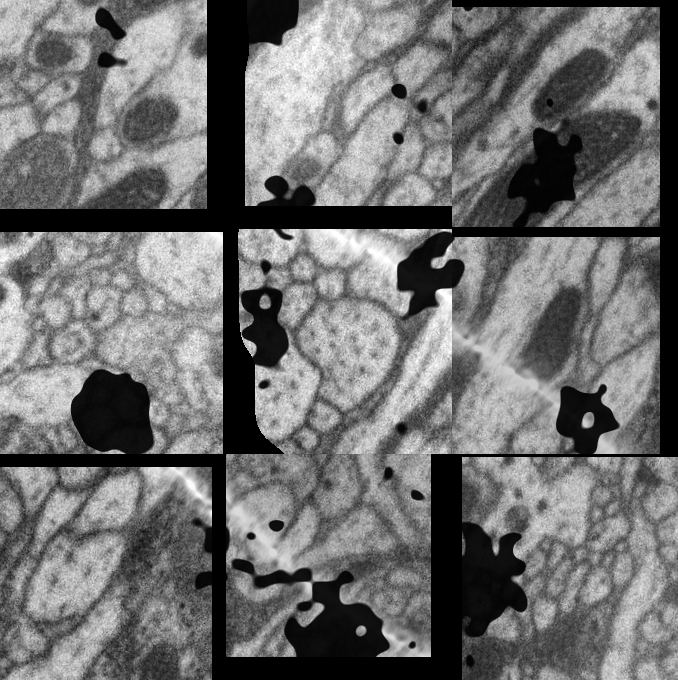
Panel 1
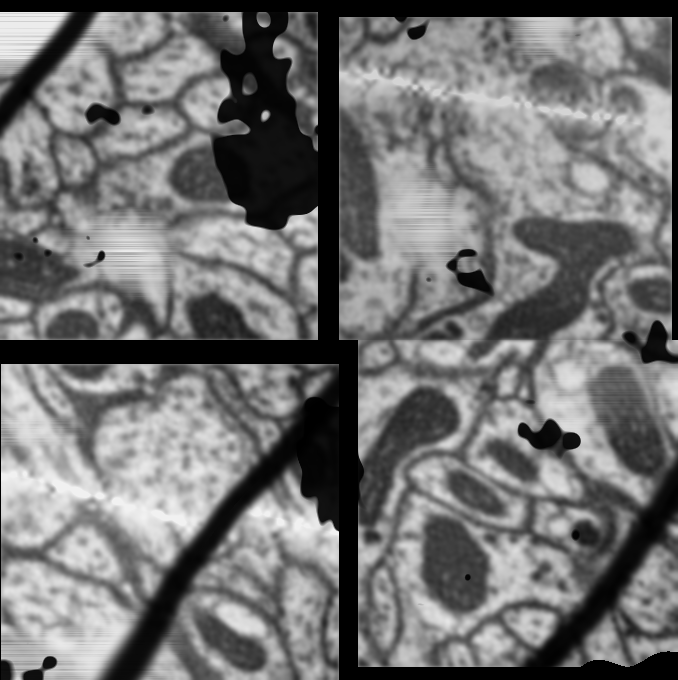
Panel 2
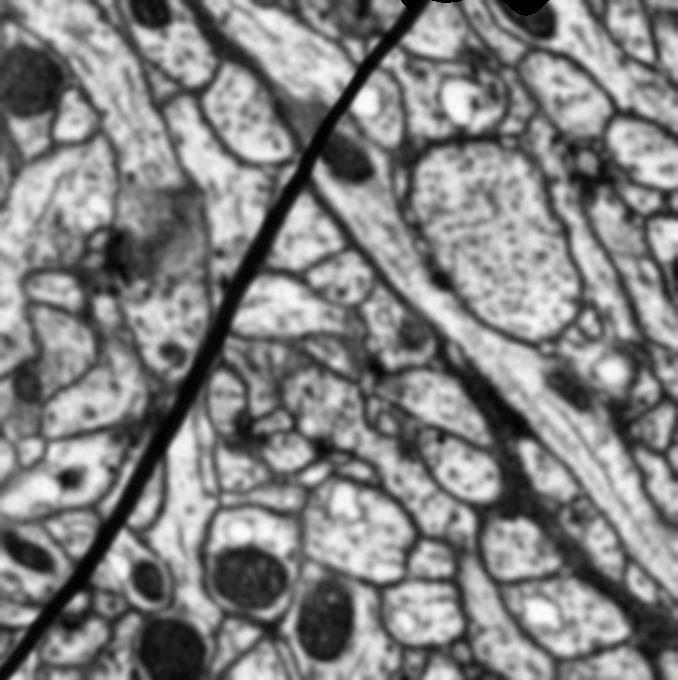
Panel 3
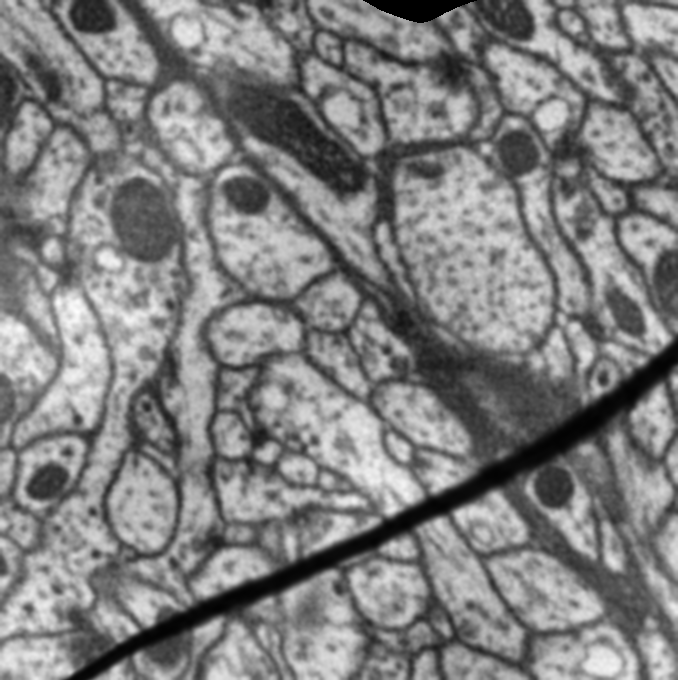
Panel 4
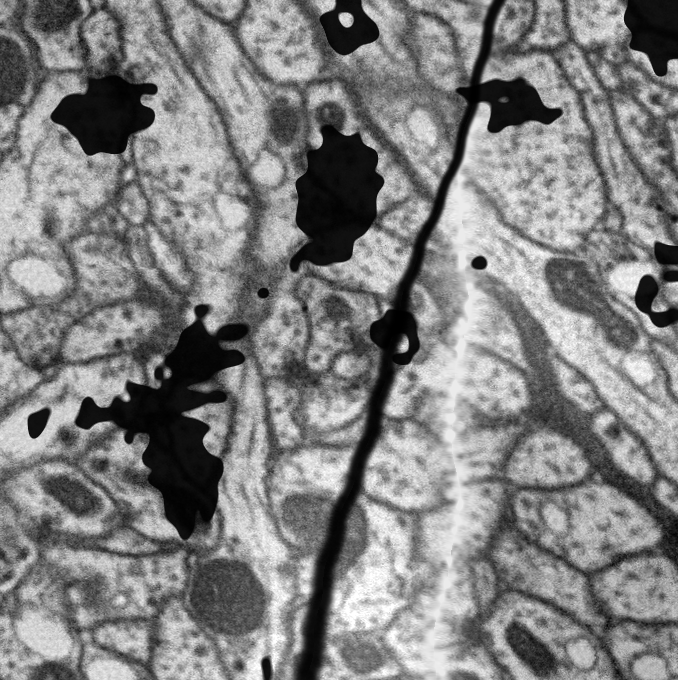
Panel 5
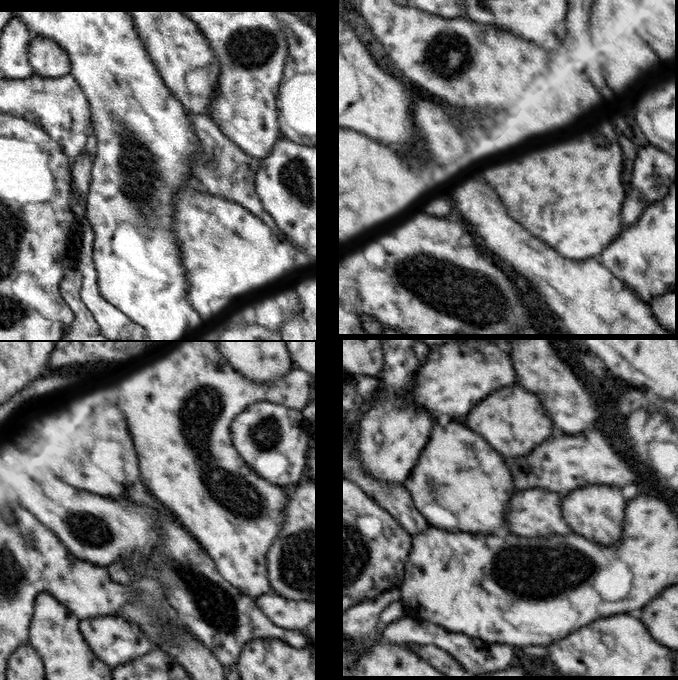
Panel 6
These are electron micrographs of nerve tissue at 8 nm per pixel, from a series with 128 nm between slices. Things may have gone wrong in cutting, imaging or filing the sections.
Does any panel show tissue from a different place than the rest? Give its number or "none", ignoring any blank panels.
1

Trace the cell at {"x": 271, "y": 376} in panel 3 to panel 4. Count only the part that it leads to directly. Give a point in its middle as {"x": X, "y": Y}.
{"x": 234, "y": 389}

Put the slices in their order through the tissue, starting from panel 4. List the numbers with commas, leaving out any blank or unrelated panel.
4, 3, 5, 2, 6

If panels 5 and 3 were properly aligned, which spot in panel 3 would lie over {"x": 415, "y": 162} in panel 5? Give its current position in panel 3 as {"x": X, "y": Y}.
{"x": 363, "y": 218}

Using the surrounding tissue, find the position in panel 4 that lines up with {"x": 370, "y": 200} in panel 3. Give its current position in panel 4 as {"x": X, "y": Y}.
{"x": 362, "y": 217}

